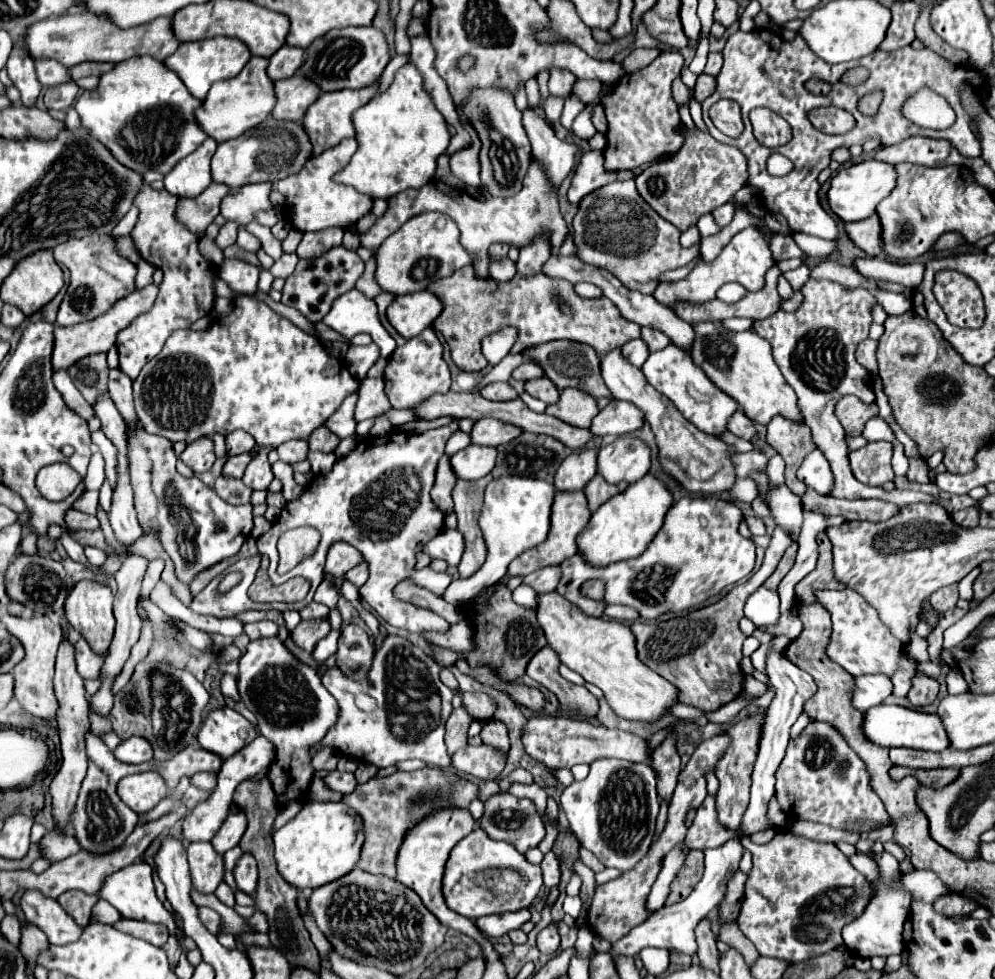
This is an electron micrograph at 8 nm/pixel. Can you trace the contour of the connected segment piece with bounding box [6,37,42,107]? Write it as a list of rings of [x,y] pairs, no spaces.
[[[18,37],[18,41],[14,43],[14,49],[10,53],[6,69],[8,69],[8,75],[10,75],[12,83],[14,83],[14,87],[22,93],[22,105],[24,107],[34,107],[36,99],[38,99],[40,91],[42,91],[42,85],[36,79],[34,61],[30,59],[28,51],[24,49],[22,37]]]

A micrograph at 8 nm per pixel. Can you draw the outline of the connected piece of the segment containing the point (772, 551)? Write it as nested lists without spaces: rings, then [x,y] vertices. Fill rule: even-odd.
[[[776,527],[760,571],[756,571],[746,583],[738,583],[734,589],[730,589],[724,599],[664,623],[634,621],[630,625],[632,633],[636,635],[638,657],[648,667],[652,667],[656,673],[660,673],[664,679],[668,679],[678,687],[682,703],[690,703],[692,707],[704,711],[716,711],[740,695],[744,679],[740,671],[740,659],[742,659],[742,643],[746,637],[738,629],[738,621],[744,617],[742,609],[748,595],[754,593],[774,573],[780,557],[784,555],[790,543],[792,543],[790,537],[780,527]]]

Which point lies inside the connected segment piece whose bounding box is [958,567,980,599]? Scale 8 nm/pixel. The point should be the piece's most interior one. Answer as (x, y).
(965, 586)

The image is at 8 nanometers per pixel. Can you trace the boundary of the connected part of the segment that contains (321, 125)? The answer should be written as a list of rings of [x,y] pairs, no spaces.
[[[374,83],[370,87],[362,87],[362,89],[342,89],[342,91],[334,91],[334,93],[322,93],[318,97],[318,101],[314,101],[314,105],[310,105],[310,109],[306,111],[306,117],[302,119],[302,127],[306,129],[306,135],[310,137],[310,143],[314,145],[312,157],[338,145],[346,137],[354,137],[352,113],[358,107],[366,105],[376,95],[376,91],[378,91],[378,83]]]

